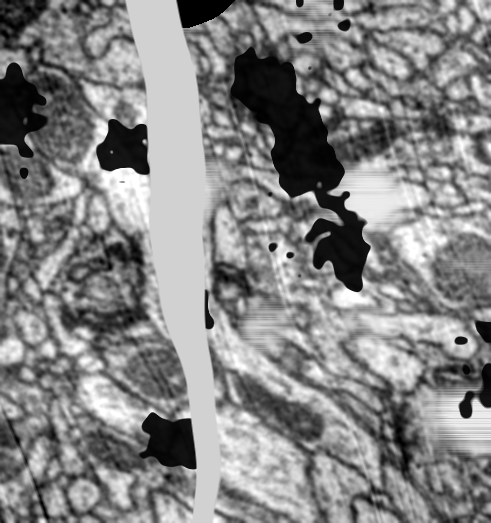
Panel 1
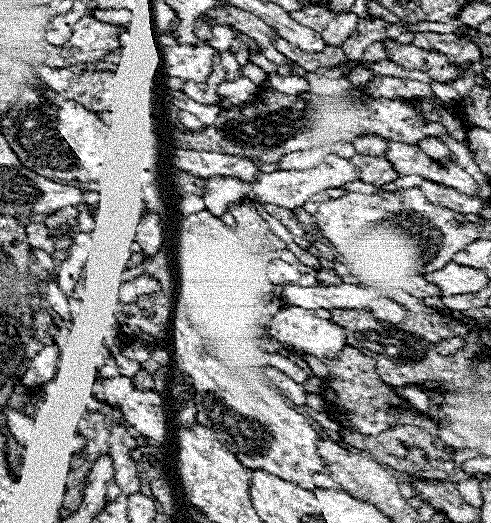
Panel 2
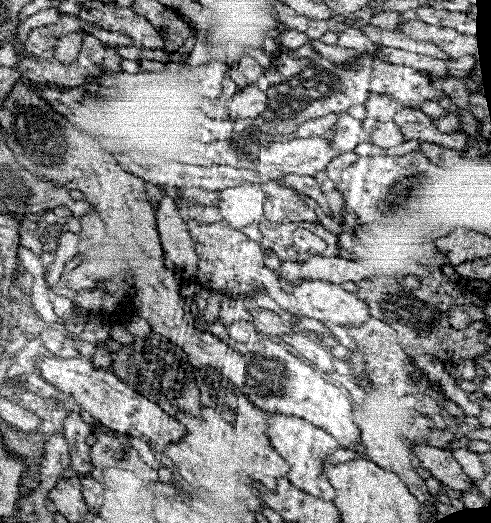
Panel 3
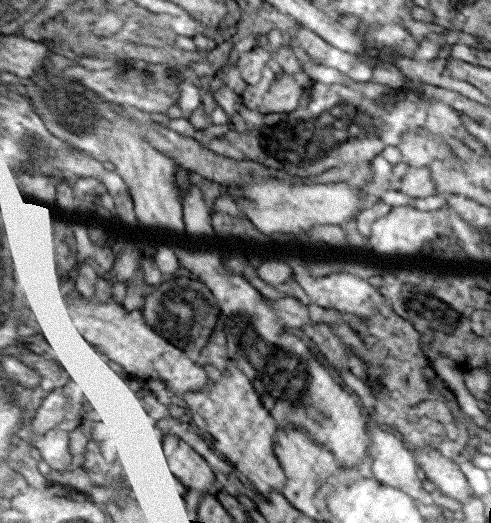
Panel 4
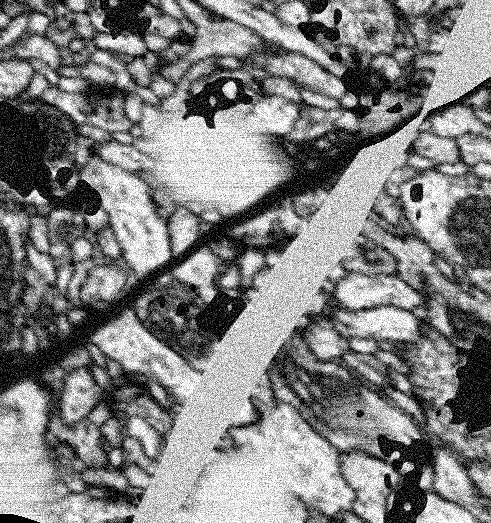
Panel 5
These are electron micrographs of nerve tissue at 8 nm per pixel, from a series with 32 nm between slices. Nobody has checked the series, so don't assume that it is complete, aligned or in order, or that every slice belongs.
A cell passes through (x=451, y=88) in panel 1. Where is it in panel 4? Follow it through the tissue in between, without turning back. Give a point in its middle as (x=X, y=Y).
(x=427, y=50)

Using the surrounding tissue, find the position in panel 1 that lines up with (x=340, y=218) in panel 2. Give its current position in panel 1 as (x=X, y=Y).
(x=415, y=242)

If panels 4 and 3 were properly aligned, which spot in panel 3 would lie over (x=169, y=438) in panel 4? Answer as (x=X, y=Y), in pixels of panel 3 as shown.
(x=160, y=501)

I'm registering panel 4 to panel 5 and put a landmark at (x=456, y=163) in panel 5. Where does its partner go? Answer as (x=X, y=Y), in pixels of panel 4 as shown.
(x=428, y=197)

